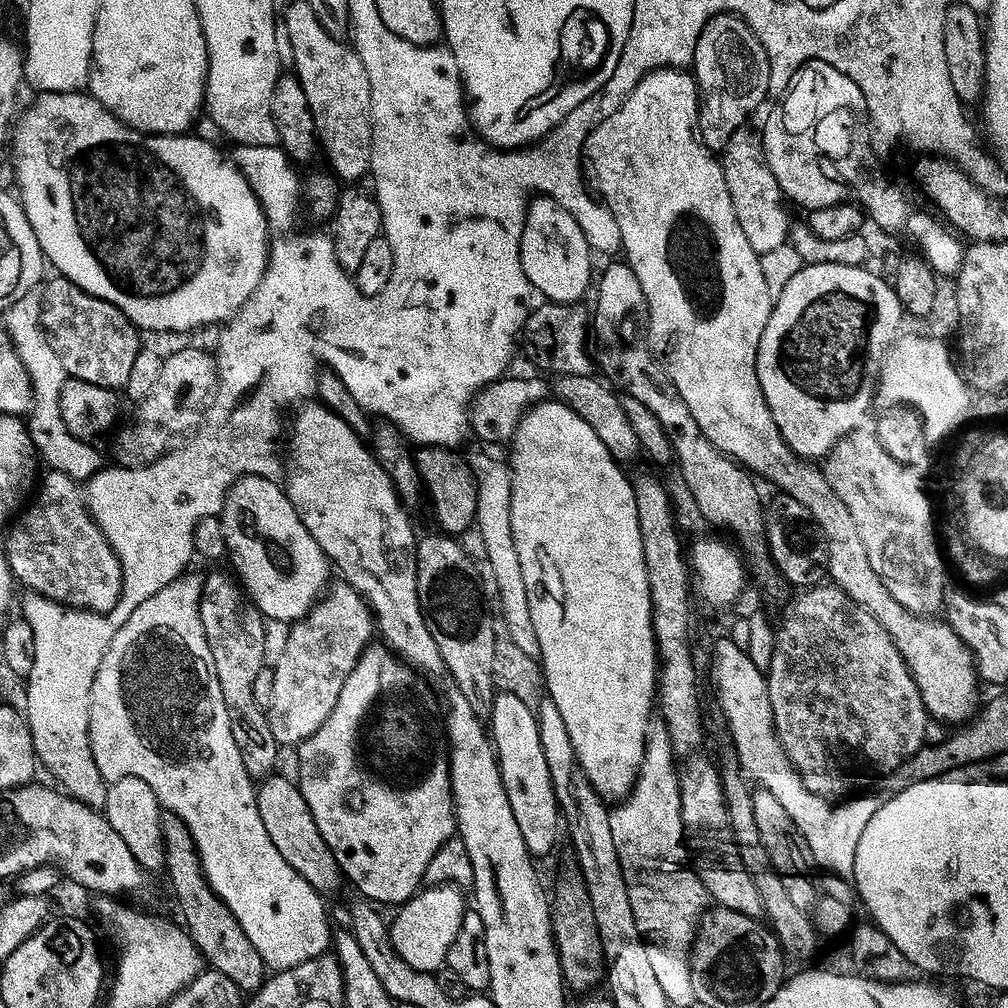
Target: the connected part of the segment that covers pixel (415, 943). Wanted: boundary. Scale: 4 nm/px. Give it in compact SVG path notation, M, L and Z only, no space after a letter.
M440 882L428 887L432 888L417 891L412 899L395 909L396 917L390 920L390 939L396 955L402 957L413 970L435 973L436 968L445 967L450 946L454 938L458 938L466 911L466 896L455 884Z

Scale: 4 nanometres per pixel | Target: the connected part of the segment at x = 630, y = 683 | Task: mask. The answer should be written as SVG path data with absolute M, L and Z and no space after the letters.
M545 398L539 404L528 409L528 413L518 422L516 433L511 438L510 449L512 448L512 460L510 459L510 467L512 469L512 493L510 494L510 530L514 534L514 550L518 550L518 566L522 566L522 582L526 582L526 602L530 606L530 622L534 622L534 634L538 638L538 650L540 651L539 665L543 668L544 686L546 689L547 699L550 704L557 708L562 720L566 724L566 731L570 736L570 744L573 747L576 755L576 763L587 778L594 786L594 790L599 792L601 797L609 798L608 796L618 796L624 798L632 791L633 784L636 781L637 772L640 762L643 758L644 742L650 727L648 721L648 710L653 709L654 697L658 692L658 653L656 651L656 635L652 633L652 595L650 594L650 586L648 585L648 575L646 574L646 558L642 550L642 530L638 524L638 506L636 505L636 490L633 481L628 480L628 476L623 472L621 461L615 460L612 457L610 450L606 448L606 442L602 442L602 438L594 432L594 426L590 426L590 422L586 422L578 415L571 406L565 404L559 398Z

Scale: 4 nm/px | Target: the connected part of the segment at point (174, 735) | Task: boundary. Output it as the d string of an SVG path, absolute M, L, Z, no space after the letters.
M181 574L177 580L171 580L158 594L146 598L136 609L122 622L120 629L112 635L112 640L104 652L102 662L96 671L96 677L90 690L90 706L88 707L88 737L92 747L92 757L98 766L105 782L121 780L127 776L142 778L150 790L154 790L156 800L161 809L173 812L182 823L188 827L191 843L194 845L197 856L200 857L200 869L203 870L208 885L216 891L216 895L224 901L224 904L234 914L234 918L242 926L246 938L258 950L258 954L264 959L265 965L273 969L283 970L301 964L304 960L313 959L325 951L328 944L328 920L324 917L324 904L320 900L292 900L296 892L297 881L284 880L279 884L276 881L276 868L272 865L274 856L274 842L270 842L270 834L266 834L266 826L262 826L262 818L258 818L258 806L256 805L256 788L253 777L248 775L246 766L242 766L242 754L238 754L238 745L234 743L234 734L230 734L230 714L226 714L226 702L222 702L222 690L218 686L218 678L212 673L212 665L208 659L208 647L206 638L202 634L200 622L200 586L201 577Z

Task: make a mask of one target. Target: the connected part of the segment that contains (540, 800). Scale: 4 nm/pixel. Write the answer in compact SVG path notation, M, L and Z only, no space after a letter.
M509 690L499 692L491 697L490 707L486 712L486 728L490 733L490 743L500 767L502 786L508 795L514 822L518 822L518 830L522 830L522 838L529 852L533 857L540 858L551 850L552 843L556 840L558 805L550 771L546 766L546 755L542 750L542 742L539 741L537 715Z

